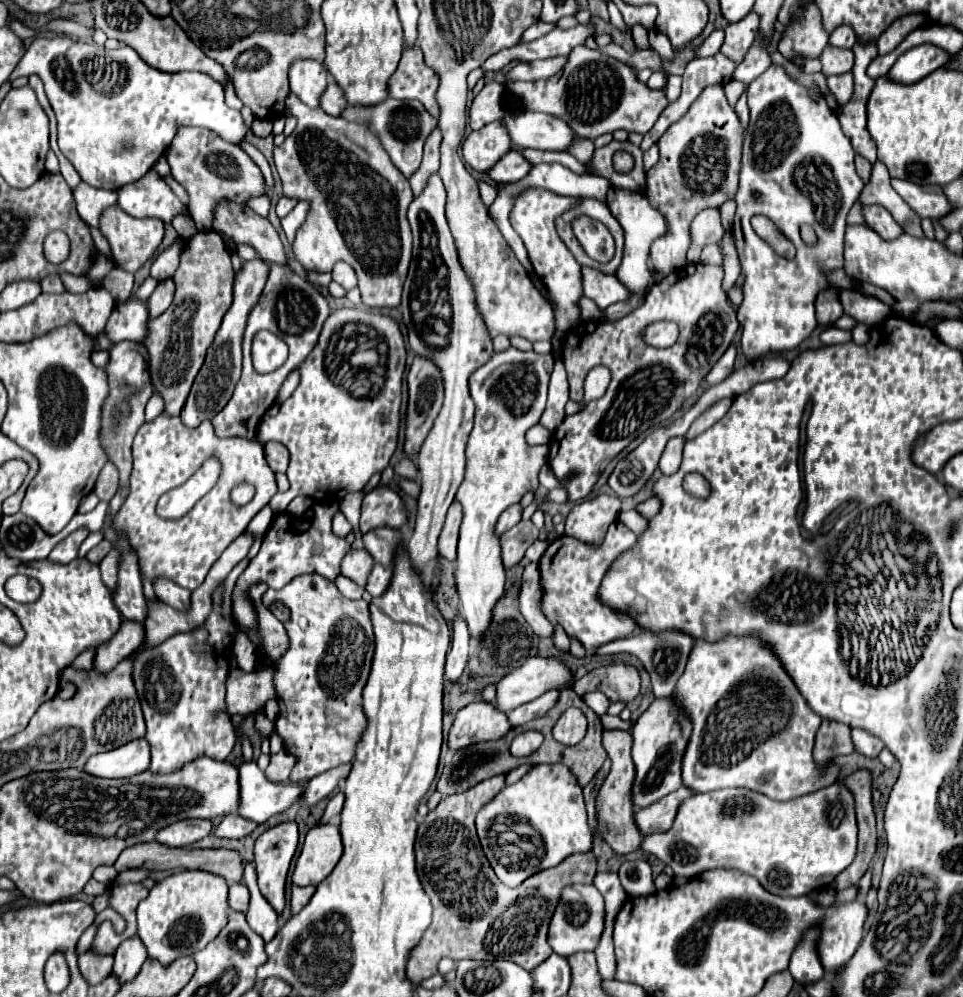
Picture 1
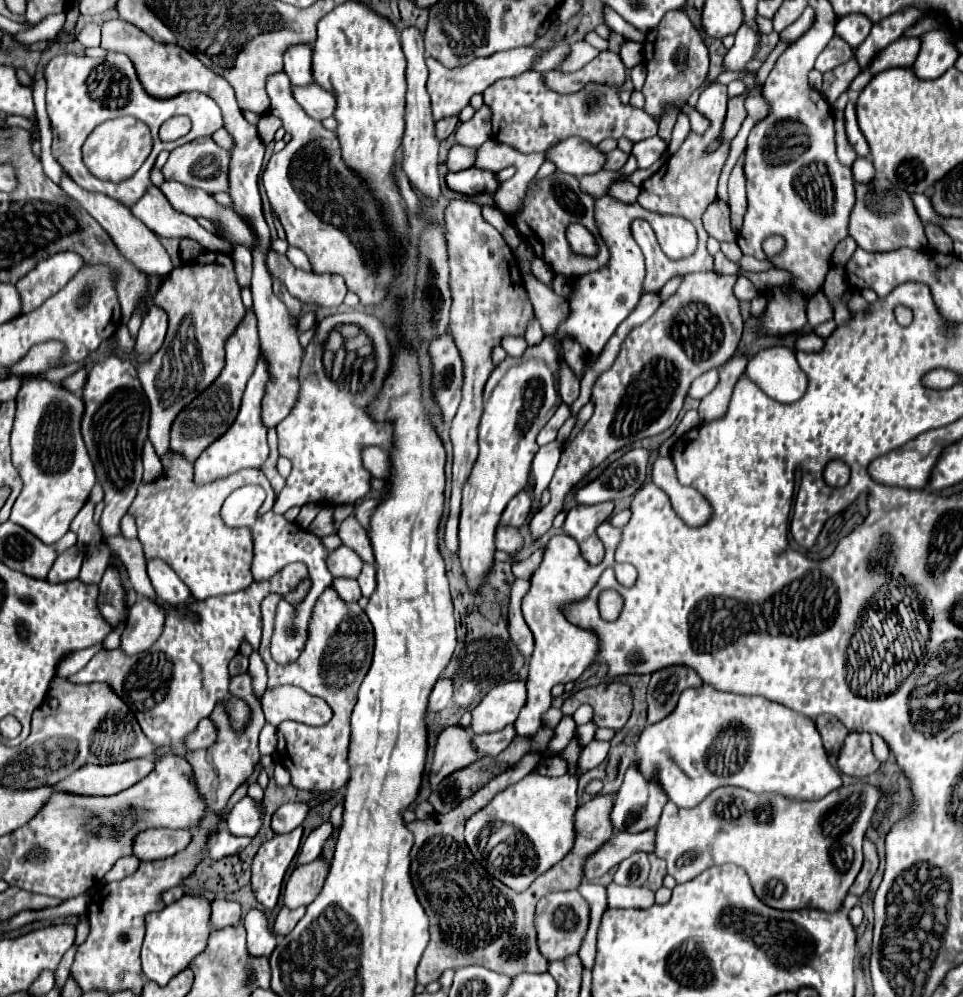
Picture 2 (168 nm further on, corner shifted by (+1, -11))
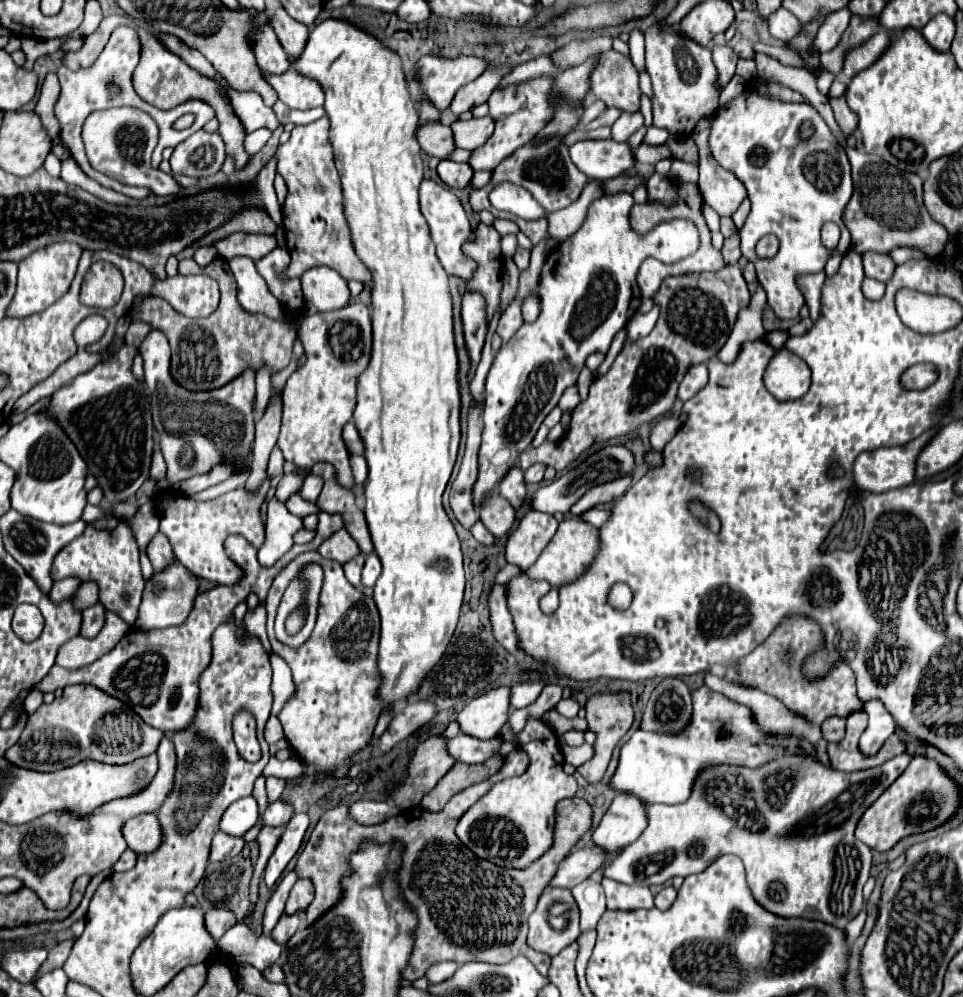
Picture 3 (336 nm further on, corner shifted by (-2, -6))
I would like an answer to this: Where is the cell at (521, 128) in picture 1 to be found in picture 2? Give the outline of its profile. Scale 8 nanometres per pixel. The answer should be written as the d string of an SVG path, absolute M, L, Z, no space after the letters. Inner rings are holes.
M568 137L554 143L544 151L546 161L552 161L558 171L582 177L586 173L598 173L604 167L604 153L586 143L580 137Z

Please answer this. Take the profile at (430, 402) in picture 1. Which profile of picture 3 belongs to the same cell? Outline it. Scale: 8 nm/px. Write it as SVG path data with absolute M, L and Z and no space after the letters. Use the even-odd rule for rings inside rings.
M465 292L461 316L463 316L467 350L471 354L471 378L473 378L477 362L481 358L485 336L487 336L487 302L485 302L485 298L477 292Z

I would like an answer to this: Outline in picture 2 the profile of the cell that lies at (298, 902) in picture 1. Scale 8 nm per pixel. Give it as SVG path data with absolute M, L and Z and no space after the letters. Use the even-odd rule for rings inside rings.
M282 907L278 917L276 917L276 923L274 923L274 933L280 933L280 935L288 935L296 923L300 921L300 917L306 913L306 907L298 907L298 909L288 909L288 907Z

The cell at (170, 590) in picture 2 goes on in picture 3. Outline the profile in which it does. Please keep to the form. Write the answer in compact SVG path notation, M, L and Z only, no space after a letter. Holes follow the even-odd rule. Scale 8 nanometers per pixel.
M157 532L151 538L151 542L147 546L147 556L151 558L155 570L163 570L165 566L171 564L173 550L171 550L171 544L169 544L169 540L167 540L167 536L163 532Z

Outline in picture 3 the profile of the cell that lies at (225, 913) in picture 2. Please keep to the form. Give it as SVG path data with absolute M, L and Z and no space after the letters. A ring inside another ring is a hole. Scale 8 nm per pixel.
M207 910L205 912L205 928L215 940L219 940L235 924L237 920L231 910Z

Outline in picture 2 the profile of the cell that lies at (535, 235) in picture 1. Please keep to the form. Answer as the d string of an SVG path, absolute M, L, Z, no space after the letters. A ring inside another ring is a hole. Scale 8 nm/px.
M572 223L566 231L566 239L576 255L582 255L582 257L598 255L598 241L582 223Z

